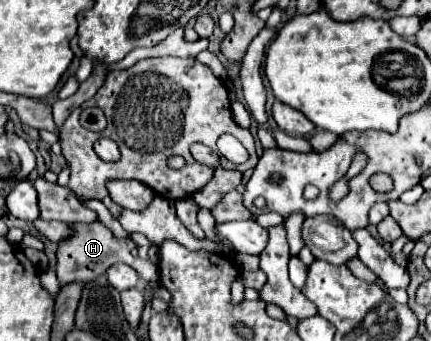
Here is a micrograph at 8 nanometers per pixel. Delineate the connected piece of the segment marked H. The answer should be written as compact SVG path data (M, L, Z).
M74 224L72 228L76 228L76 236L72 236L72 240L64 240L64 244L58 246L58 264L56 264L56 276L60 286L72 284L72 282L88 282L94 280L96 276L100 276L100 272L106 272L112 264L116 262L124 262L130 264L142 280L158 280L158 268L156 264L152 264L150 260L140 260L134 258L130 254L130 250L136 248L136 244L132 242L130 236L126 238L116 238L112 234L112 230L108 230L106 226L86 226L86 224Z

